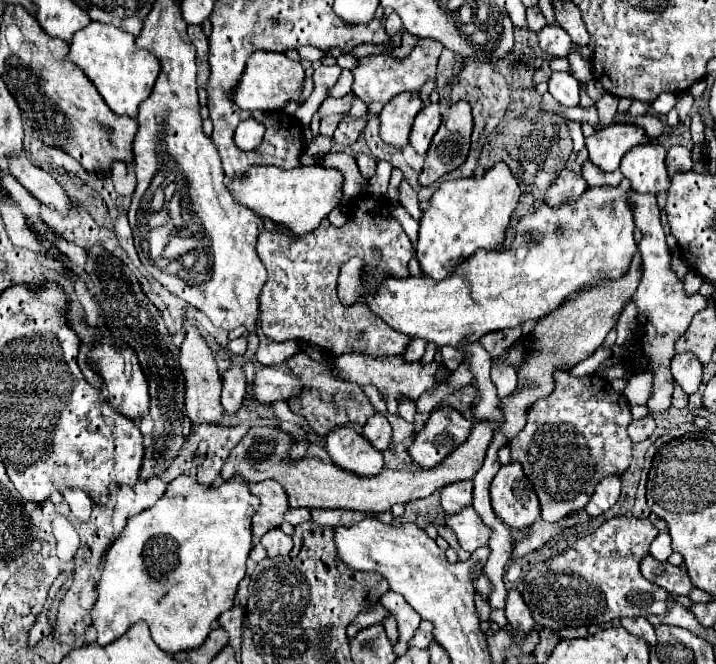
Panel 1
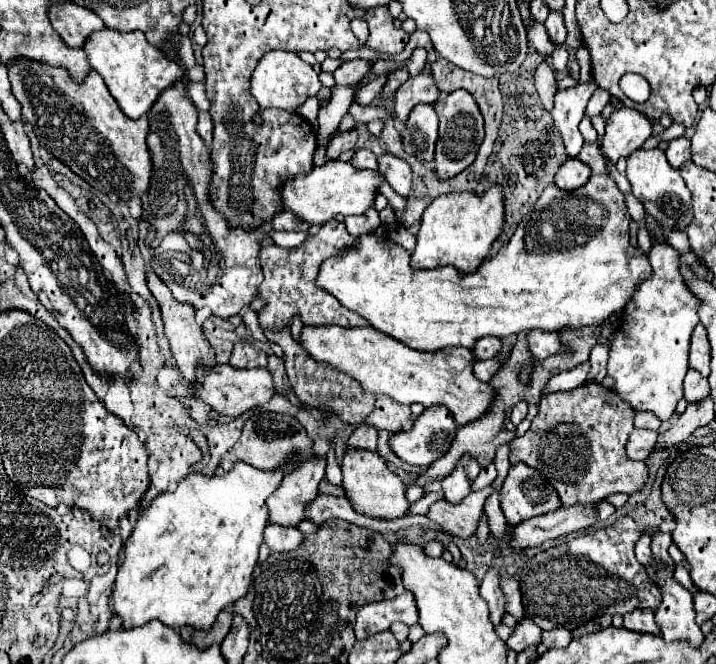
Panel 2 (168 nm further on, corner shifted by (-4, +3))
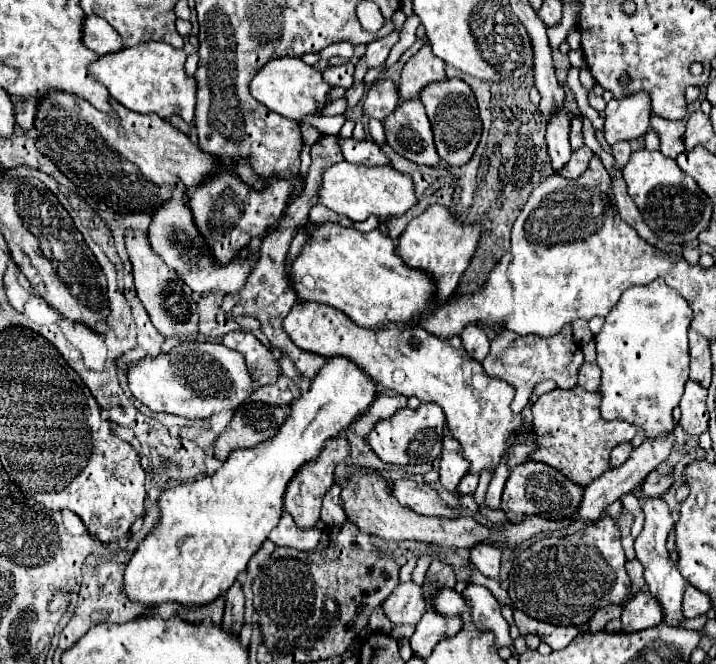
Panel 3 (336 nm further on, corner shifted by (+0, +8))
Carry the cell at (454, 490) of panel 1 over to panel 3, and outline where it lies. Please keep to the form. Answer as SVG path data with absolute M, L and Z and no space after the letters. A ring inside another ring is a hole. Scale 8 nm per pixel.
M449 432L443 436L443 454L439 464L439 482L445 490L455 492L461 478L469 472L469 462L461 456L461 444Z

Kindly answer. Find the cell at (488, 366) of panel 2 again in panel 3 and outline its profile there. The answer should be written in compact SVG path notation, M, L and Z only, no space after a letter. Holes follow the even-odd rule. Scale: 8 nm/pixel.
M567 324L557 336L551 336L551 338L521 336L521 334L503 330L491 342L491 352L483 360L483 370L487 372L487 376L505 380L515 388L517 400L513 400L511 410L519 414L527 406L533 388L545 378L555 380L559 388L573 388L577 384L577 370L581 368L581 364L583 364L581 346L573 344L573 332L571 332L571 326Z

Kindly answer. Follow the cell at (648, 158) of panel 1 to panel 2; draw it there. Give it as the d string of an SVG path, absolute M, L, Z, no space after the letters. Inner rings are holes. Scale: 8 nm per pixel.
M637 149L627 159L627 179L631 183L633 195L643 203L645 211L663 227L665 233L679 229L683 231L693 221L691 191L687 189L681 173L673 169L661 149Z

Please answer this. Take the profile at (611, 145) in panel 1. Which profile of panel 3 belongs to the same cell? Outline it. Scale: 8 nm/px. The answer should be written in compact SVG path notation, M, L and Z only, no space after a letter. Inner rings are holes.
M639 92L623 100L611 100L605 108L605 140L609 146L621 140L633 140L649 130L649 96Z

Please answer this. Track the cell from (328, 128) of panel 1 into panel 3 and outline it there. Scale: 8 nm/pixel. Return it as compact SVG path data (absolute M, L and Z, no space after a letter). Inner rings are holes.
M381 78L377 80L375 86L369 88L363 102L363 112L369 118L385 120L385 116L389 116L397 108L397 104L399 104L399 94L397 94L395 82Z

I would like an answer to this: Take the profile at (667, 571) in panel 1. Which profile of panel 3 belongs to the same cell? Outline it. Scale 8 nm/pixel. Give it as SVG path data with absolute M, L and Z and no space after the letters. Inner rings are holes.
M627 492L625 496L621 496L621 504L623 504L625 510L633 512L633 516L635 516L635 526L631 528L631 536L637 538L637 534L639 534L641 528L643 528L643 510L641 510L639 498L637 498L633 492Z

